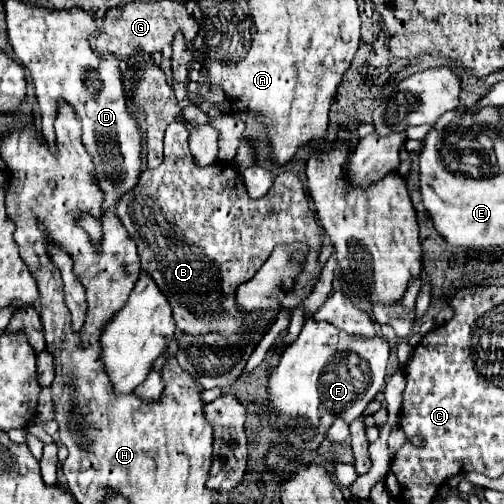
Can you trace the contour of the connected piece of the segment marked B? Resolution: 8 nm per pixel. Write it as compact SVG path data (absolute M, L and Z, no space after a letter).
M172 122L166 128L164 136L164 162L160 170L144 170L136 188L124 194L116 204L116 214L122 220L128 234L134 238L138 246L138 256L142 270L148 272L158 288L166 294L176 328L182 334L204 336L204 332L220 332L224 338L232 334L244 336L244 320L240 310L236 308L236 290L240 284L254 278L258 268L268 260L270 252L278 244L294 244L302 242L308 246L308 254L302 260L302 272L294 280L294 288L284 294L280 302L282 308L300 306L320 280L322 268L318 264L318 256L324 248L324 236L316 222L316 214L310 206L308 194L304 190L302 180L296 172L280 172L274 180L274 188L268 196L260 200L252 200L246 192L242 174L230 162L214 162L210 166L198 166L190 148L188 148L188 132L184 124Z

